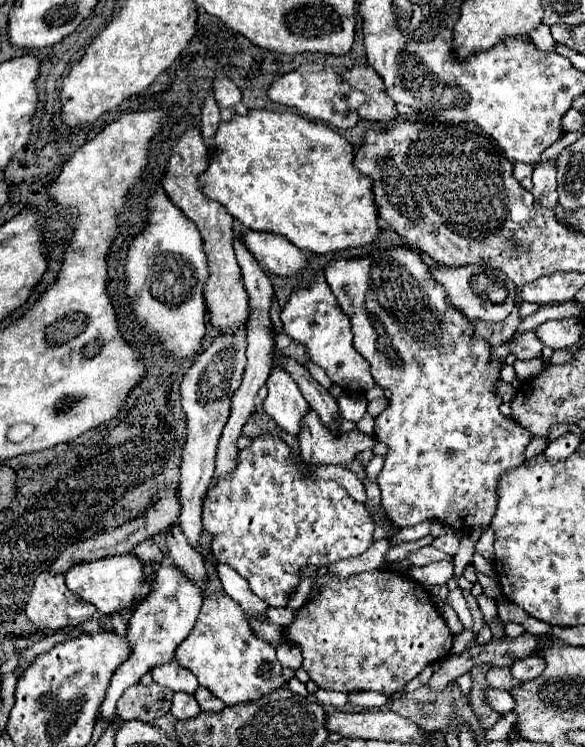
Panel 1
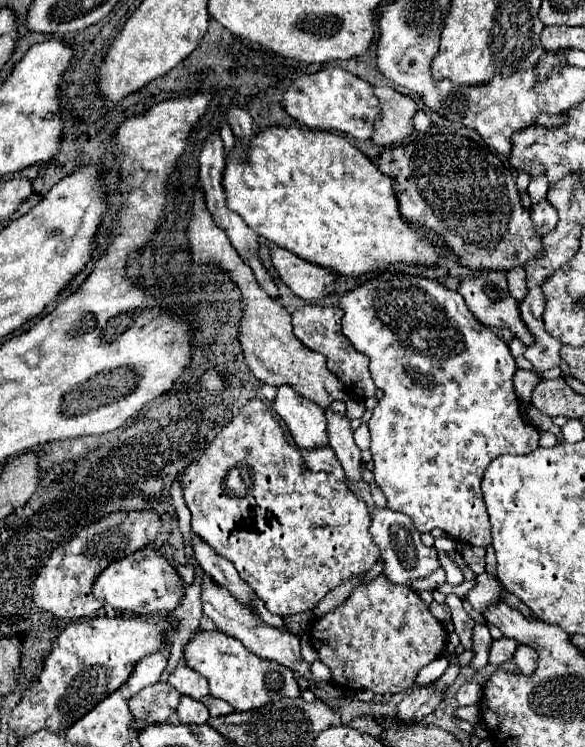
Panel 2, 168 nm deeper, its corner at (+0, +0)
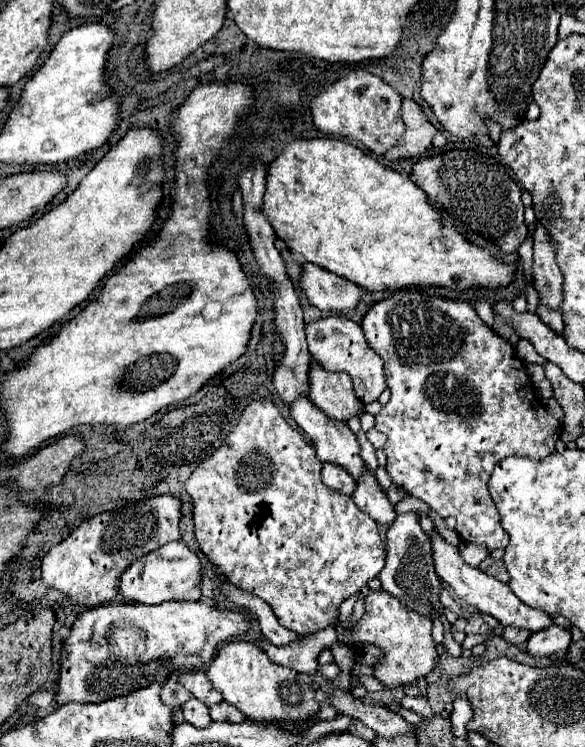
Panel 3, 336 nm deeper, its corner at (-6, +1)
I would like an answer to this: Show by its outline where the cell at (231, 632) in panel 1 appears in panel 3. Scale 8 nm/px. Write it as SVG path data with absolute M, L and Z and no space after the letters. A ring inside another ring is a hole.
M228 642L222 646L206 674L214 688L224 694L224 700L254 722L302 724L312 720L320 710L314 690L310 686L300 686L294 670L272 662L266 652L252 642Z

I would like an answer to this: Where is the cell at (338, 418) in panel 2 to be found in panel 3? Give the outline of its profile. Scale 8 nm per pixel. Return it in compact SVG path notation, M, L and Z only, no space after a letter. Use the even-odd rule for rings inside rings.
M368 476L368 480L362 480L356 486L356 492L354 492L352 500L364 514L368 514L374 522L378 522L386 528L392 526L392 522L398 516L394 512L394 506L386 498L384 490L380 488L380 484L374 480L374 476Z

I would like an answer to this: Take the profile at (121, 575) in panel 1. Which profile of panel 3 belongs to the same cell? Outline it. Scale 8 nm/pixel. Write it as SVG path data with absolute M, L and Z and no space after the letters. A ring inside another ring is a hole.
M182 540L168 542L158 550L152 550L144 560L136 560L124 578L120 578L120 594L128 602L140 604L160 604L166 600L200 600L202 584L202 564L196 552L192 552Z

